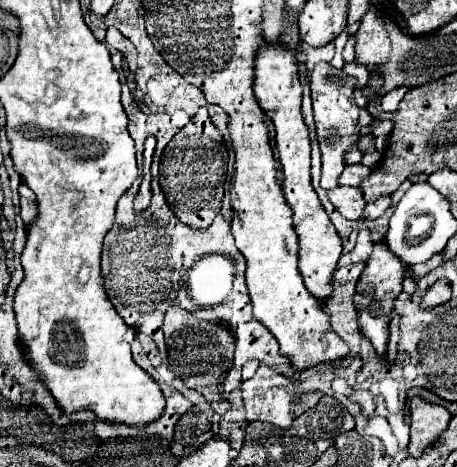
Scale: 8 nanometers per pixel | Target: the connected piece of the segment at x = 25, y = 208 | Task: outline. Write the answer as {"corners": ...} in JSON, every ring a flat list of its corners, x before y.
{"corners":[[20,185,18,187,18,193,20,193,20,215,22,215,22,221,24,225,32,225,38,217,38,203,36,203,36,195,30,191,28,185]]}

